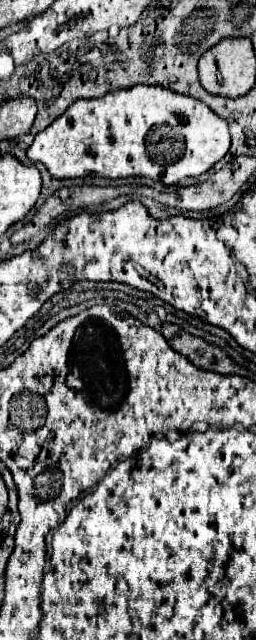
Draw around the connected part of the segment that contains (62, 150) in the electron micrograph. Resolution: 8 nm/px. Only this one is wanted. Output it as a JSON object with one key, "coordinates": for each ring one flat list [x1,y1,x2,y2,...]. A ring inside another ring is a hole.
{"coordinates":[[134,85,98,99,78,99,40,131,28,159,42,163,54,179,96,175,104,179,148,177,176,185,184,177,200,177,230,147,228,123,202,101,164,87]]}

